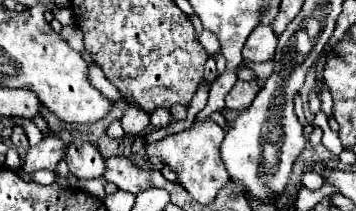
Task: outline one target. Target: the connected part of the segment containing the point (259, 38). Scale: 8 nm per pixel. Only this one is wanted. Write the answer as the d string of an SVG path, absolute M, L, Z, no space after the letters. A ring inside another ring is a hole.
M258 26L248 36L242 56L250 62L268 62L276 52L276 34L272 26Z

